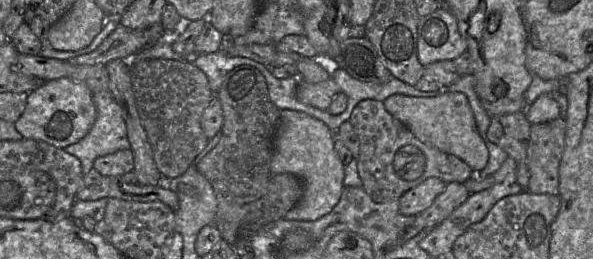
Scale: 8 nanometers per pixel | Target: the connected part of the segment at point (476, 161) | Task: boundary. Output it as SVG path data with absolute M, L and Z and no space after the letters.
M445 92L435 97L413 97L394 94L383 101L386 110L403 123L422 143L462 159L473 172L487 165L489 151L481 138L467 96Z

